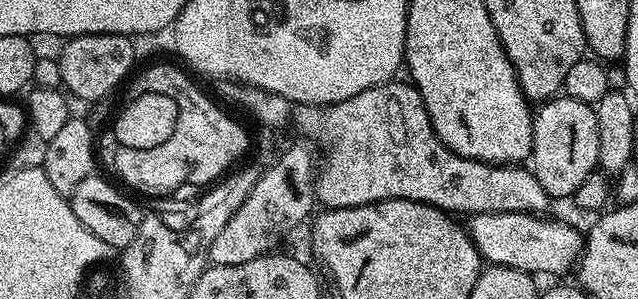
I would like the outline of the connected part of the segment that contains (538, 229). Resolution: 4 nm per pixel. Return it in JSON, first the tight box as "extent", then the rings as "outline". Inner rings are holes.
{"extent":[468,213,583,275],"outline":[[[475,213],[469,218],[468,232],[483,262],[490,265],[512,267],[531,275],[566,273],[569,269],[571,272],[582,256],[583,234],[577,233],[566,221],[549,221],[548,218],[537,213]]]}

